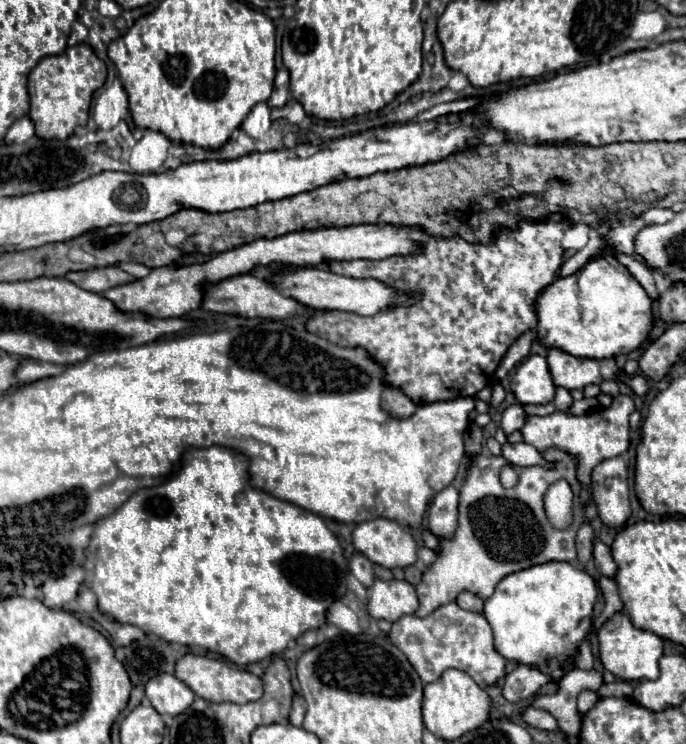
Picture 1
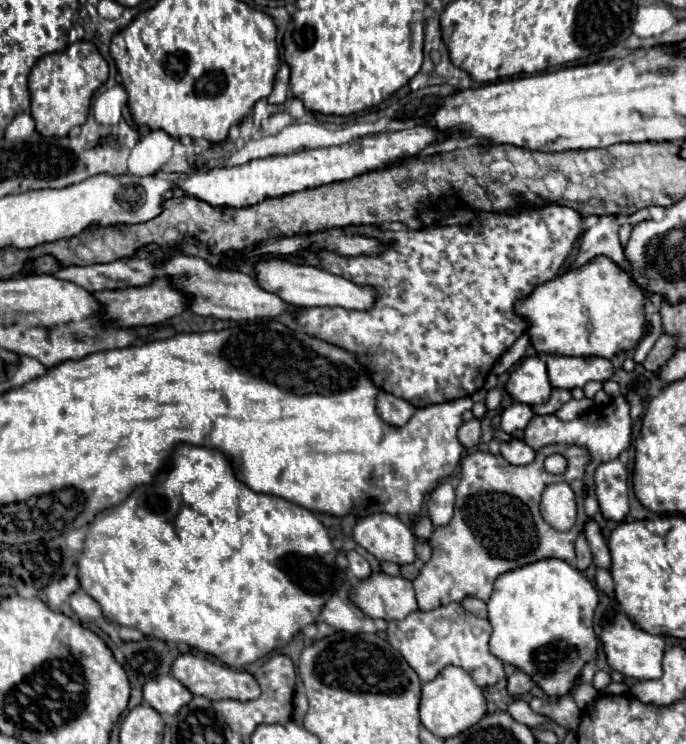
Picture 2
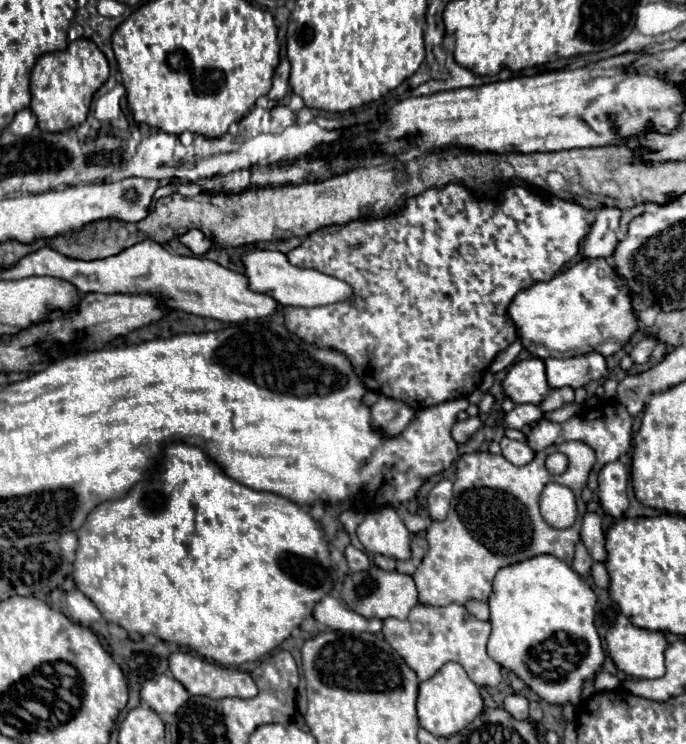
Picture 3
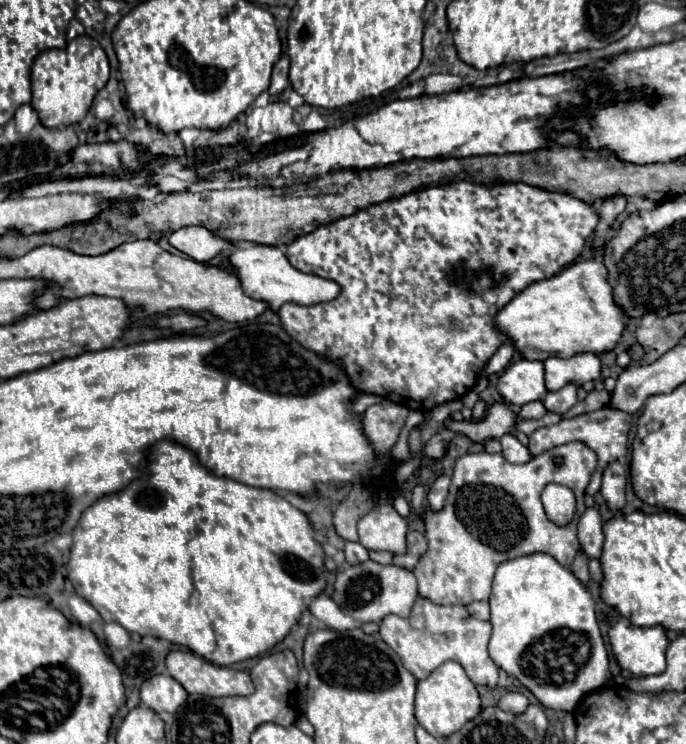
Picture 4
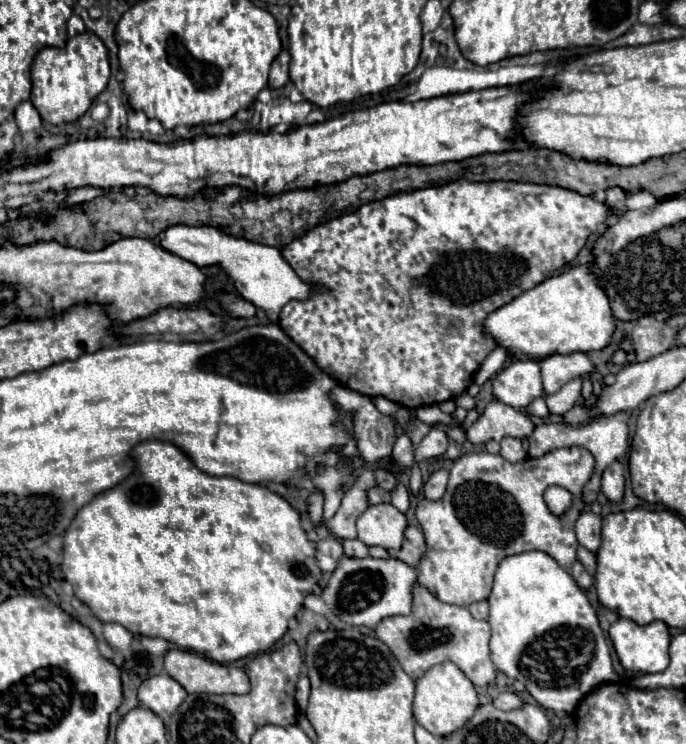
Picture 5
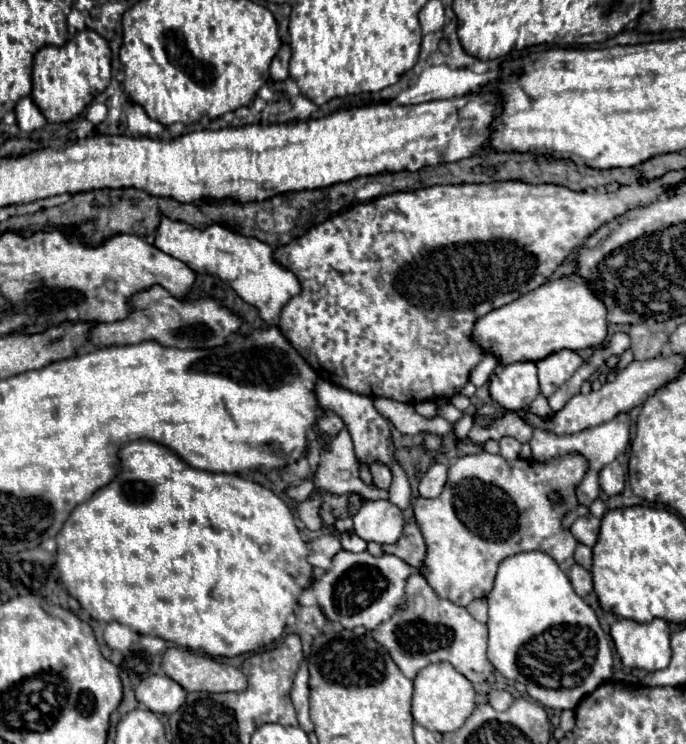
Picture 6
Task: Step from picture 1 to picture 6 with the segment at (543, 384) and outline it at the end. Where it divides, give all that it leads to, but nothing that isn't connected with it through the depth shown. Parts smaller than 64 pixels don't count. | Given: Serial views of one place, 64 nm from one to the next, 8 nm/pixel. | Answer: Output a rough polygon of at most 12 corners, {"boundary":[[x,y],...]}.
{"boundary":[[534,362],[490,376],[492,400],[526,410],[540,394]]}

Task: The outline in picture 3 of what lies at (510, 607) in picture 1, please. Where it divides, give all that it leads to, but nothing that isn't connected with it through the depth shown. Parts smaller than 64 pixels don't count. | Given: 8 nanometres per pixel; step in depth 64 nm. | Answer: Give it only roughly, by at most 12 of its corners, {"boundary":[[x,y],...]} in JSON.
{"boundary":[[544,554],[502,568],[488,654],[550,704],[602,668],[596,594]]}

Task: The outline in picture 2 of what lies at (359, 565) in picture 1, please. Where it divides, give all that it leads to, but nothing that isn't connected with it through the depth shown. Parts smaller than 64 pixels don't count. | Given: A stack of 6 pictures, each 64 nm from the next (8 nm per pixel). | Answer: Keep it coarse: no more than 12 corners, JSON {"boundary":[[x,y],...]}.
{"boundary":[[356,550],[348,552],[348,568],[358,580],[366,580],[370,564]]}

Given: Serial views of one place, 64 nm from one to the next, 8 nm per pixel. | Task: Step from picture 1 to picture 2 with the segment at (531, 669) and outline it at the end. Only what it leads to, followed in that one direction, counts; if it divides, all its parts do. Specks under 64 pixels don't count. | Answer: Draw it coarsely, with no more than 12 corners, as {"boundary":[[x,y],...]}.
{"boundary":[[522,670],[508,678],[512,698],[528,694],[536,682]]}

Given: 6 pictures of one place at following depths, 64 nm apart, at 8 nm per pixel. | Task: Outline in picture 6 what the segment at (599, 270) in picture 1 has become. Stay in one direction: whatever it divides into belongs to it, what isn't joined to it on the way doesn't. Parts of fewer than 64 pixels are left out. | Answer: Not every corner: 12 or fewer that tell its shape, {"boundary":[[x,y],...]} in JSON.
{"boundary":[[580,274],[482,316],[502,364],[600,348],[604,304]]}

